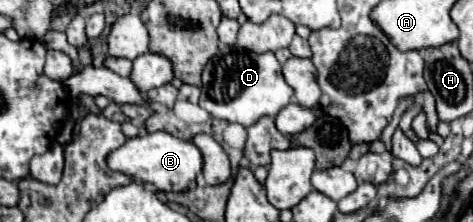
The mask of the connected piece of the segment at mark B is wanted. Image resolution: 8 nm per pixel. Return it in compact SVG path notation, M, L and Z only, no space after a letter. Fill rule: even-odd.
M164 131L126 139L126 143L122 147L118 147L116 151L112 151L106 161L112 171L126 173L132 179L150 181L156 185L156 189L166 191L166 193L188 191L196 183L196 177L202 173L202 165L204 165L202 153L194 143L172 137L170 133L164 133Z

